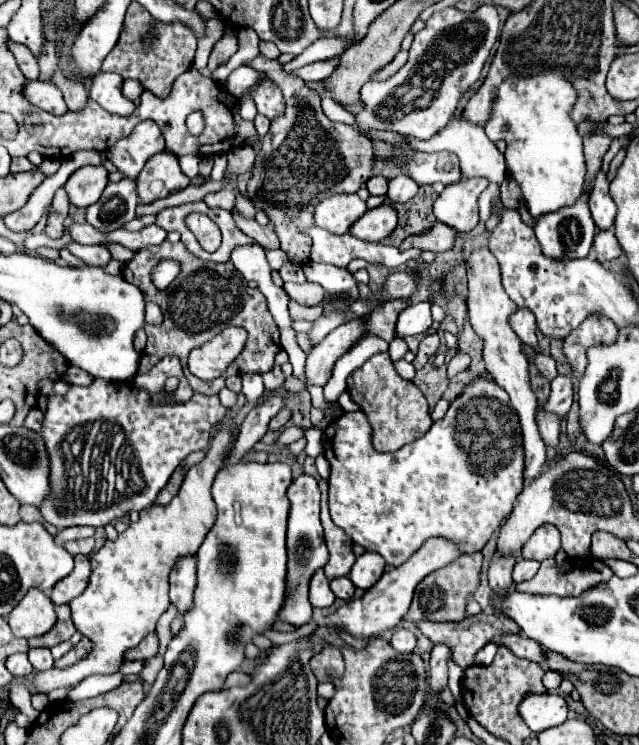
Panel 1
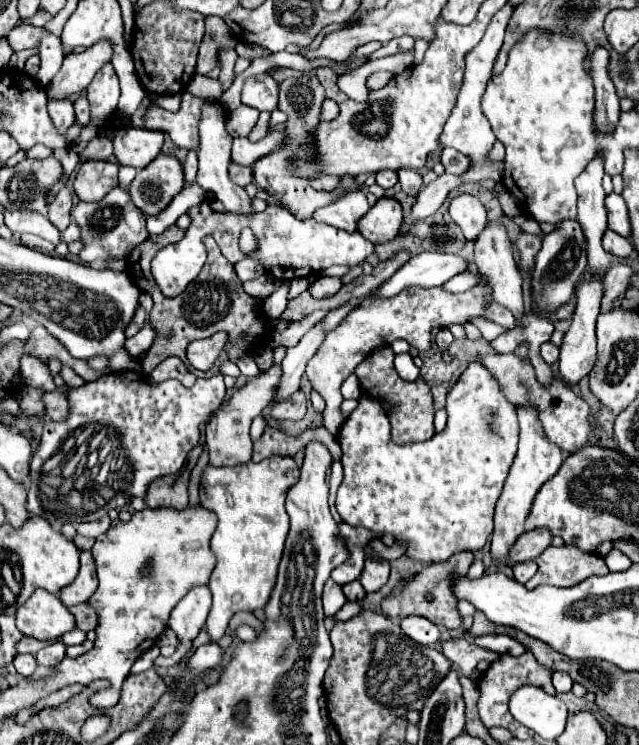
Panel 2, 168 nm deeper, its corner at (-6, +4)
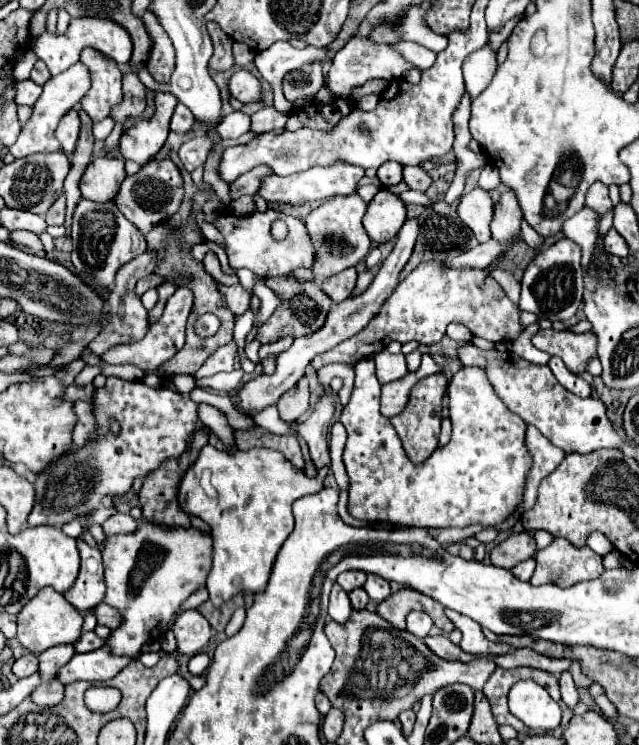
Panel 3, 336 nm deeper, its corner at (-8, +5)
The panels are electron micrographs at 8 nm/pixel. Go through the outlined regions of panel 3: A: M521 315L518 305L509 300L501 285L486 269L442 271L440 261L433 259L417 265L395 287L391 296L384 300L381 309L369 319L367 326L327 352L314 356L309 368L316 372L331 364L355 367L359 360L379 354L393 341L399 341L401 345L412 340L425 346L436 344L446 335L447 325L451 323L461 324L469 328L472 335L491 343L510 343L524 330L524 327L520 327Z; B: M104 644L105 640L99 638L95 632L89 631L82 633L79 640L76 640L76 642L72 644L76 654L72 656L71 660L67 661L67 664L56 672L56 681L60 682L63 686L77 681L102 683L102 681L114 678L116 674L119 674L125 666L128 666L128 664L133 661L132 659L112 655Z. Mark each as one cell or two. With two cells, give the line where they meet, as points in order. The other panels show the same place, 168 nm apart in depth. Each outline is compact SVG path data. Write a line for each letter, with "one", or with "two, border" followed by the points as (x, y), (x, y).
A: one
B: two, border (103, 644), (93, 651), (76, 653)

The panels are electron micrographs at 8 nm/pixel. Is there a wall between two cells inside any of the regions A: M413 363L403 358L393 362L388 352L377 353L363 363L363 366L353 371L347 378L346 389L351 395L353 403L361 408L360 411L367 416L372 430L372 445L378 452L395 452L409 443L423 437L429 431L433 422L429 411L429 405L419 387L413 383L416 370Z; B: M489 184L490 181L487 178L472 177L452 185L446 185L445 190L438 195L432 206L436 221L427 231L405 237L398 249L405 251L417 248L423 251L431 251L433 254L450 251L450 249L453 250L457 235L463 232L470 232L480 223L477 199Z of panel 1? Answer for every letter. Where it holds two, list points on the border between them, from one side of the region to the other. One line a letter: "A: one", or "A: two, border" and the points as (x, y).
A: two, border (394, 362), (395, 371), (403, 379), (412, 381)
B: two, border (436, 221), (448, 224), (458, 233)

